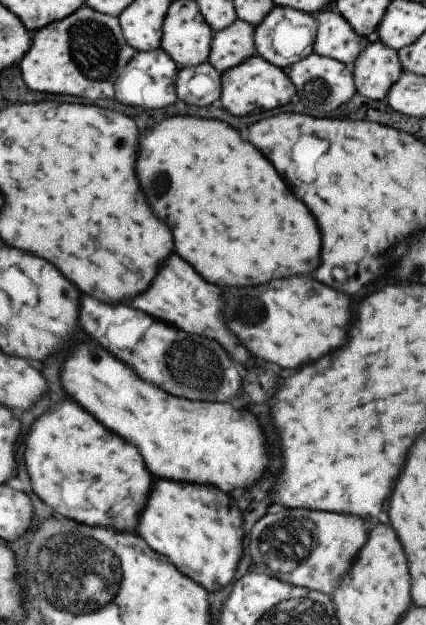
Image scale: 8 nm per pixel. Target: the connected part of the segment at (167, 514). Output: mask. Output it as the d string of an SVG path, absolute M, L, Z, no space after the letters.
M156 481L138 535L208 591L220 591L232 583L244 547L244 523L236 501L210 485Z

